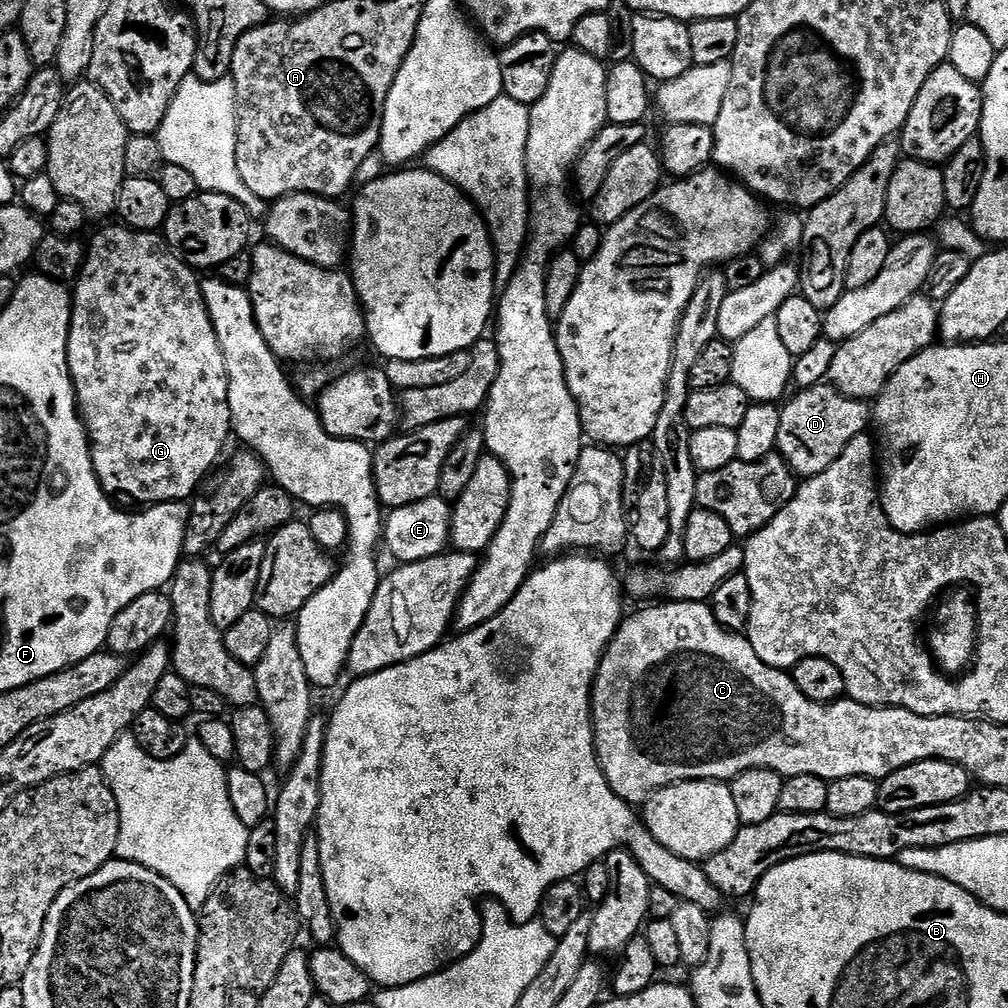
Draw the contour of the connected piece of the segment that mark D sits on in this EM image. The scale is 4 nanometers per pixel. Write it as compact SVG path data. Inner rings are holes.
M827 382L813 388L801 388L795 394L797 396L792 401L789 399L780 408L776 452L797 477L817 476L822 470L834 466L854 438L869 431L870 408L865 401L850 398Z

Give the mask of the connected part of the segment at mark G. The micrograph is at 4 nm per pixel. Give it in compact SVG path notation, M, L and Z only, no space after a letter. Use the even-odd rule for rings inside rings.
M127 226L115 227L102 229L92 241L90 239L87 241L84 265L72 292L72 321L68 331L68 369L72 375L72 384L76 387L78 411L85 428L88 429L92 465L105 492L109 494L117 492L120 496L129 496L130 499L137 500L140 503L137 505L140 506L184 502L205 483L204 475L215 466L228 436L230 440L232 415L228 401L226 358L222 354L218 334L206 310L201 277L196 277L199 275L193 268L168 247L167 240L160 232L135 232Z

